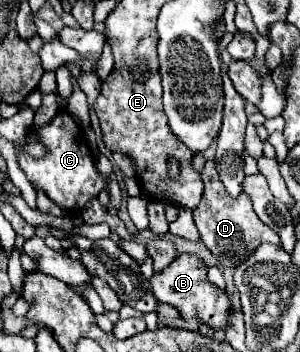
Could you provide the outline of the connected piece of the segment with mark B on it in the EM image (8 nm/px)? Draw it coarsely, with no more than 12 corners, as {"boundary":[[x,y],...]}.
{"boundary":[[196,255],[154,273],[152,295],[226,329],[230,297],[208,281]]}

